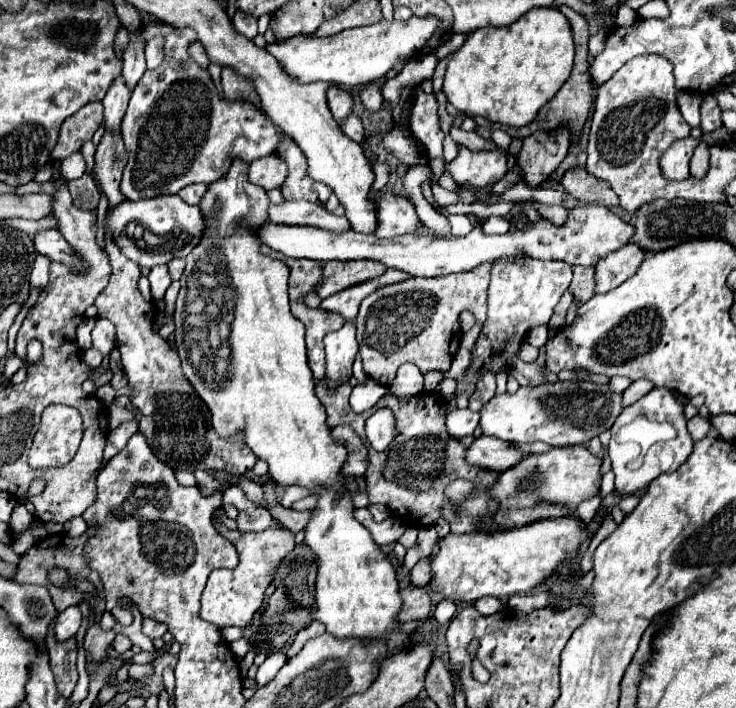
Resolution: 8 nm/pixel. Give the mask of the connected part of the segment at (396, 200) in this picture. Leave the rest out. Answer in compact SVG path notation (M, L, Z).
M389 191L381 193L377 199L377 219L375 235L381 239L415 233L419 227L419 217L413 203Z

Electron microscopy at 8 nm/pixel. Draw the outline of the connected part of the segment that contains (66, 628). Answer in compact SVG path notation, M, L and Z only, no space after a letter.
M69 607L69 609L61 611L55 619L55 639L57 641L67 641L67 639L75 637L79 625L81 625L79 607Z

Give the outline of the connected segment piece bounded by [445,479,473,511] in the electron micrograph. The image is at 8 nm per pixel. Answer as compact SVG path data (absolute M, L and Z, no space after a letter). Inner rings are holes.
M457 479L457 481L449 483L449 487L447 487L445 493L447 493L447 497L451 499L453 509L459 511L459 503L461 503L461 499L467 497L471 491L473 491L473 483L469 483L469 481L465 481L465 479Z

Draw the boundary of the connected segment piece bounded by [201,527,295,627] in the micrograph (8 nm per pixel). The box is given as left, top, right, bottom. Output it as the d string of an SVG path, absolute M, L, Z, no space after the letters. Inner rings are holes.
M269 527L259 533L243 533L235 541L235 547L239 553L237 567L235 569L215 569L209 575L207 587L201 597L201 619L217 627L227 627L227 625L245 627L253 619L255 611L263 603L265 589L273 581L277 567L295 549L295 537L287 529Z

